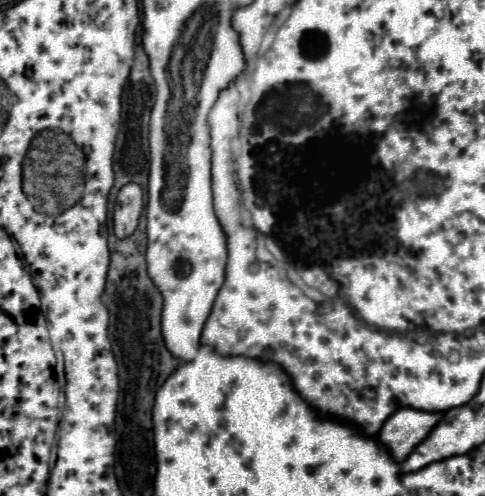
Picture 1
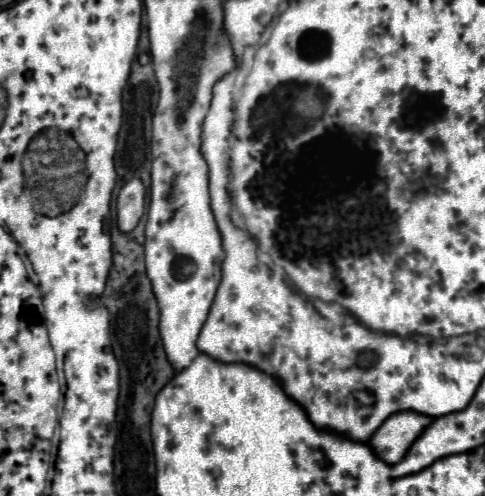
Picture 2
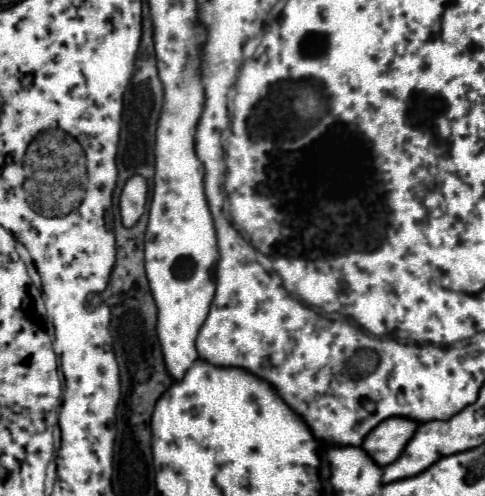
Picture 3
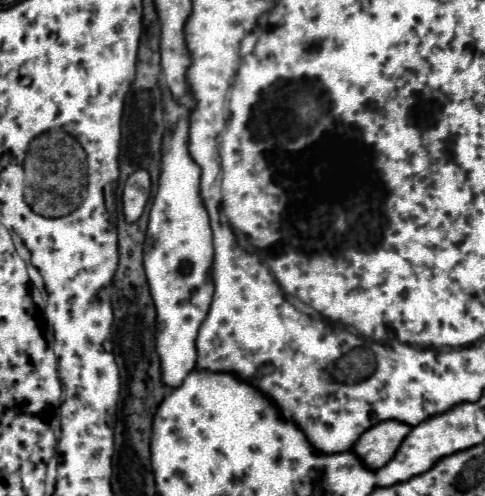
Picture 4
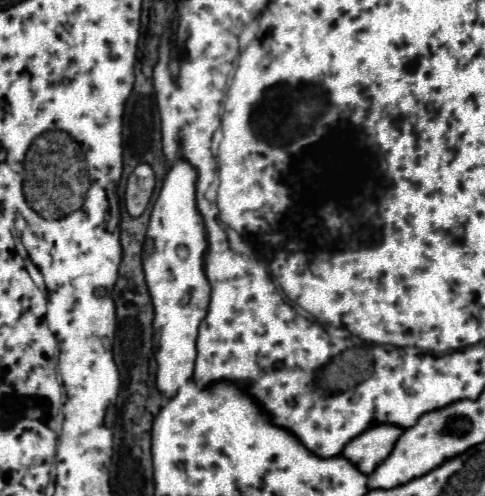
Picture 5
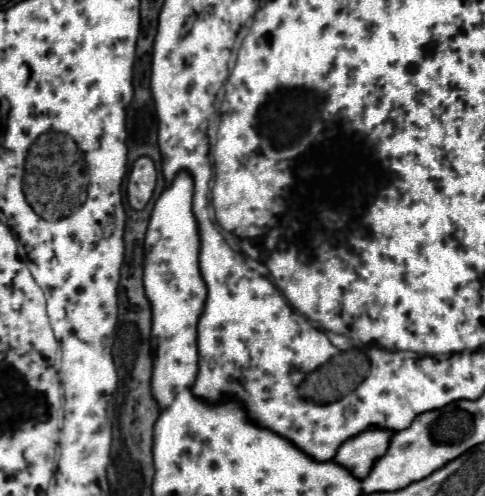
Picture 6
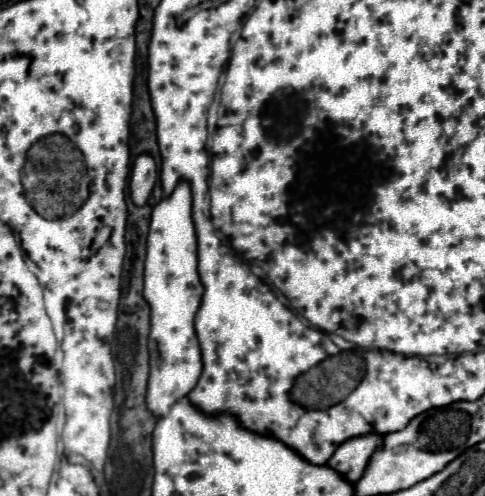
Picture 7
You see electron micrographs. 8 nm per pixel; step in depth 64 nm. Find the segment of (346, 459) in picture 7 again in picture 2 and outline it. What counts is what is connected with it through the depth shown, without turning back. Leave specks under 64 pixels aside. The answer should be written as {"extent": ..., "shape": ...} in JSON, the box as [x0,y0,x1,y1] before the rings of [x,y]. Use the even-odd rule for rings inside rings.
{"extent":[368,410,434,464],"shape":[[[412,410],[392,414],[368,440],[374,452],[388,464],[398,464],[434,418]]]}

